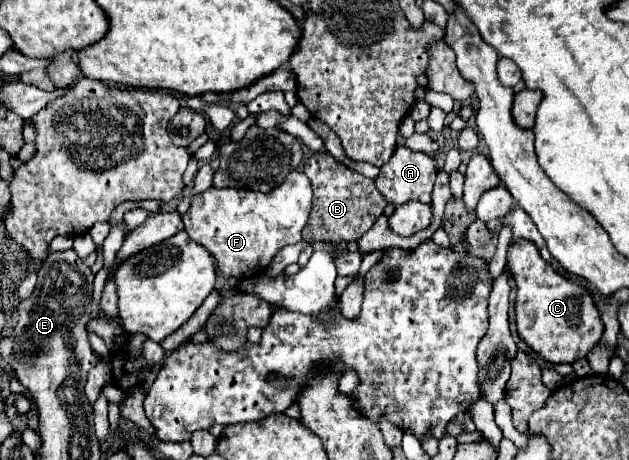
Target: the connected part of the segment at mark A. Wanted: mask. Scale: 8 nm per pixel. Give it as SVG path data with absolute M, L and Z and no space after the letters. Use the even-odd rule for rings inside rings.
M397 147L393 157L381 167L375 187L389 203L395 205L409 199L429 203L435 175L435 161L429 155L411 151L407 147Z

